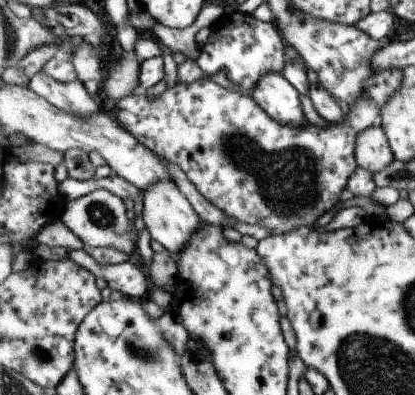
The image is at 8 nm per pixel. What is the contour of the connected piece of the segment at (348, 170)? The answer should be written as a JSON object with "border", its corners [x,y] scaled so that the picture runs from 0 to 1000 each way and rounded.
{"border":[[[501,195],[477,200],[477,205],[463,205],[463,210],[427,208],[424,218],[402,225],[381,251],[361,251],[347,233],[325,235],[318,246],[304,246],[304,251],[287,256],[280,276],[282,306],[289,314],[316,339],[325,339],[342,367],[390,392],[390,397],[405,397],[405,408],[434,418],[443,438],[458,451],[458,458],[472,468],[477,484],[482,484],[501,509],[516,514],[530,534],[540,534],[540,539],[559,549],[561,557],[648,577],[653,592],[704,590],[704,585],[728,577],[749,582],[761,559],[771,554],[771,547],[795,534],[795,529],[805,529],[817,509],[836,494],[836,473],[848,441],[865,425],[863,408],[858,408],[860,347],[877,329],[892,327],[896,316],[911,311],[916,286],[920,284],[896,251],[863,251],[858,261],[848,261],[843,281],[831,286],[834,296],[829,296],[829,306],[822,311],[793,311],[795,316],[786,316],[778,324],[757,319],[747,309],[742,309],[742,316],[728,316],[728,322],[708,322],[708,316],[694,322],[694,316],[680,316],[675,306],[655,301],[651,286],[636,281],[598,235],[581,238],[578,233],[569,233],[569,225],[542,225],[535,215],[516,210],[516,205]]]}

